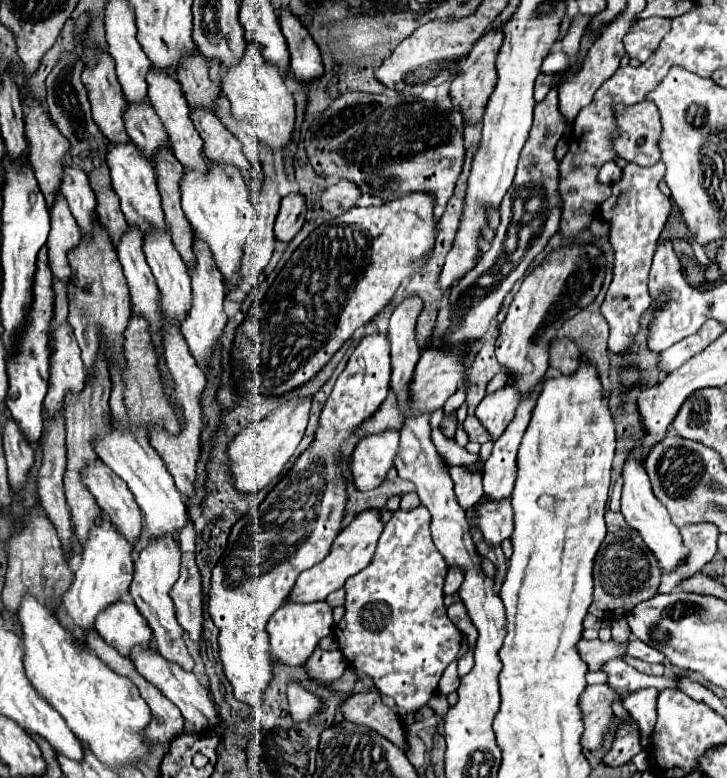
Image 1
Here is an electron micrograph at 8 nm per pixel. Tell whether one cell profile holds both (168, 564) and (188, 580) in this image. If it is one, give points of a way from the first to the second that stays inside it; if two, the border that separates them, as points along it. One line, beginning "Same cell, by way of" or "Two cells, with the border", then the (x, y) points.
Two cells, with the border (182, 553), (180, 575), (177, 582), (173, 585), (170, 594), (176, 609), (176, 620), (184, 631)

